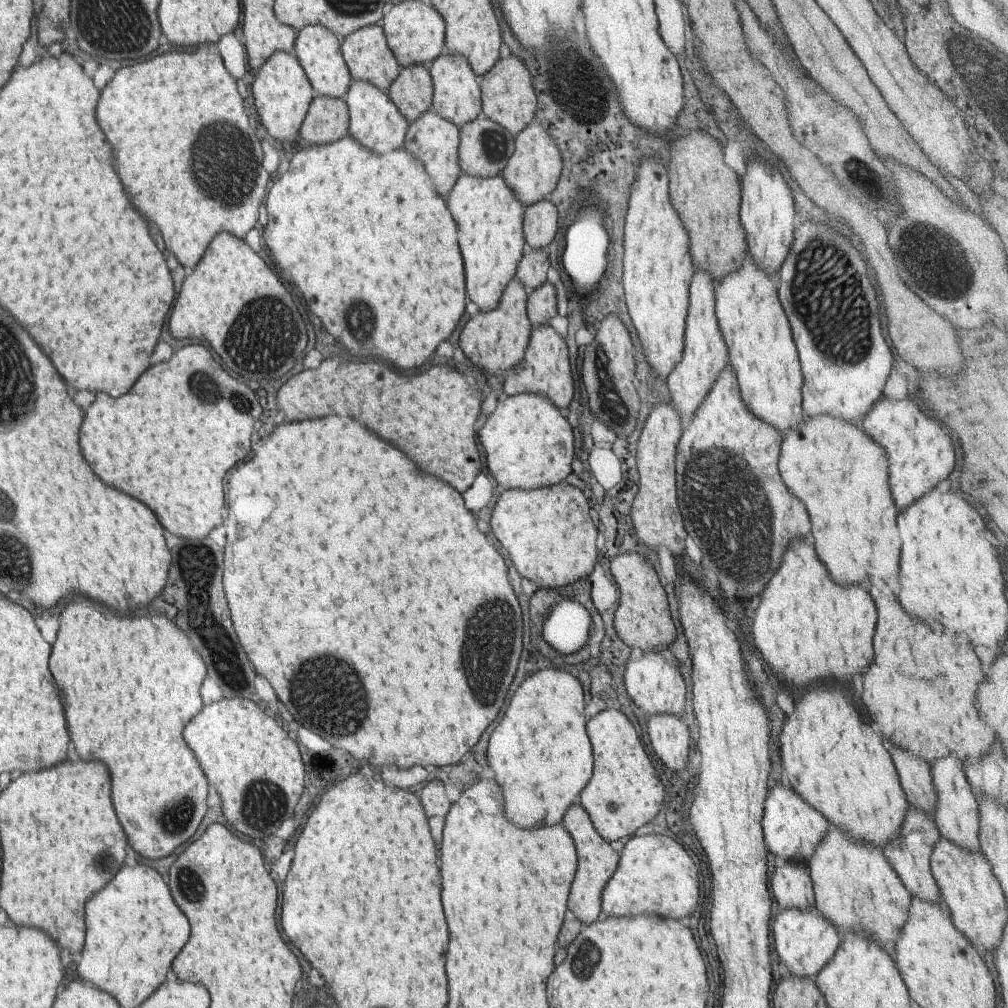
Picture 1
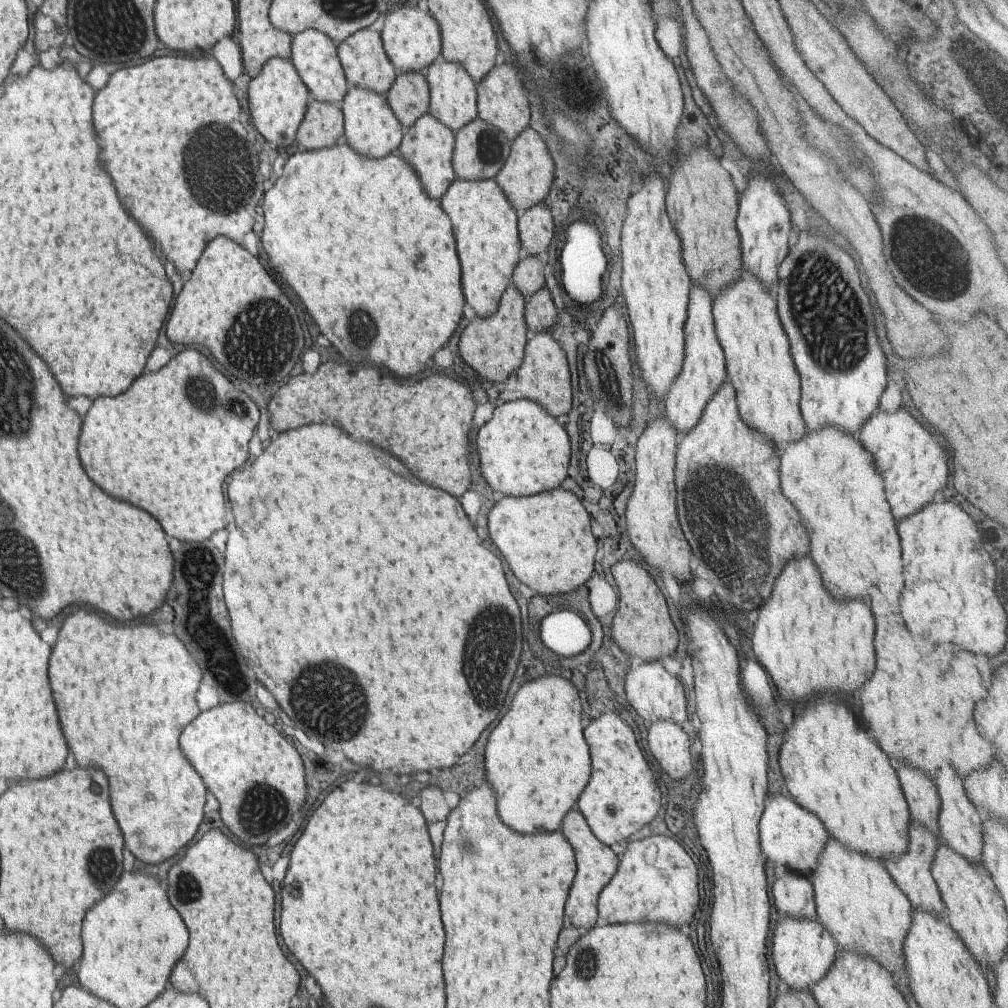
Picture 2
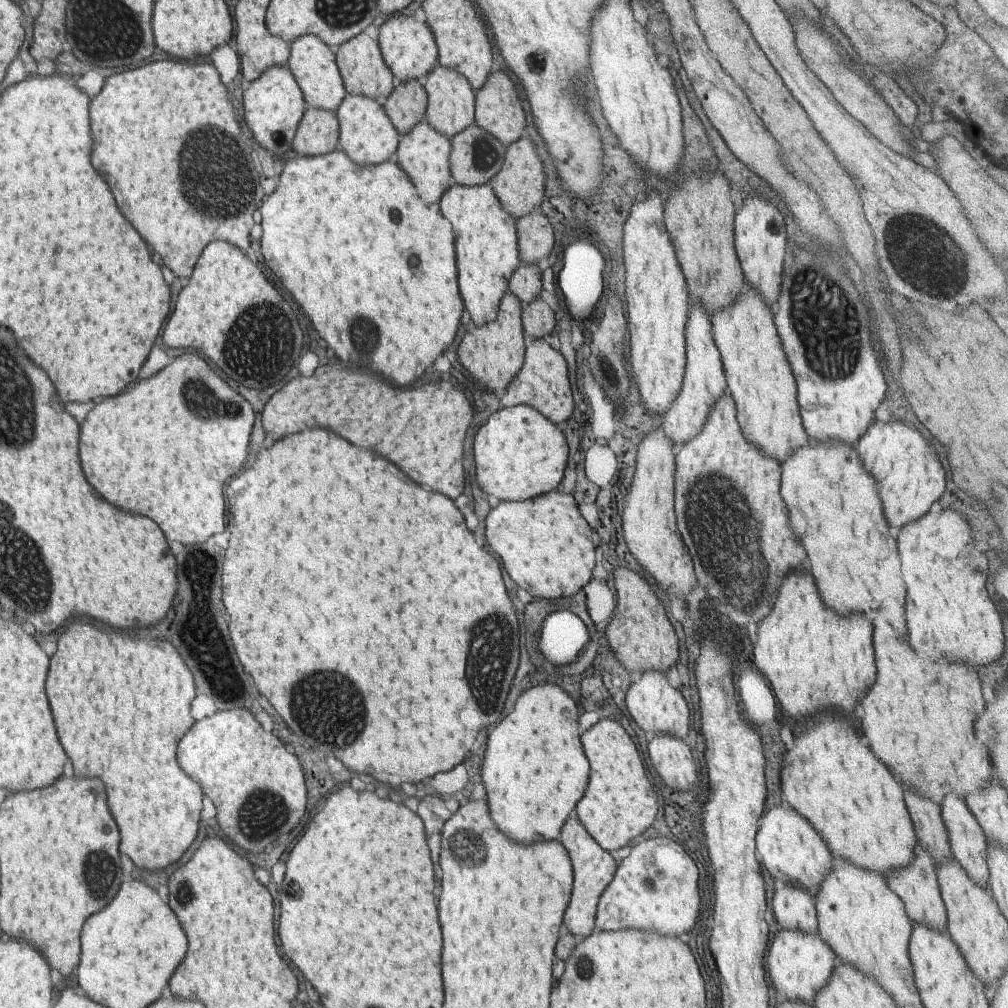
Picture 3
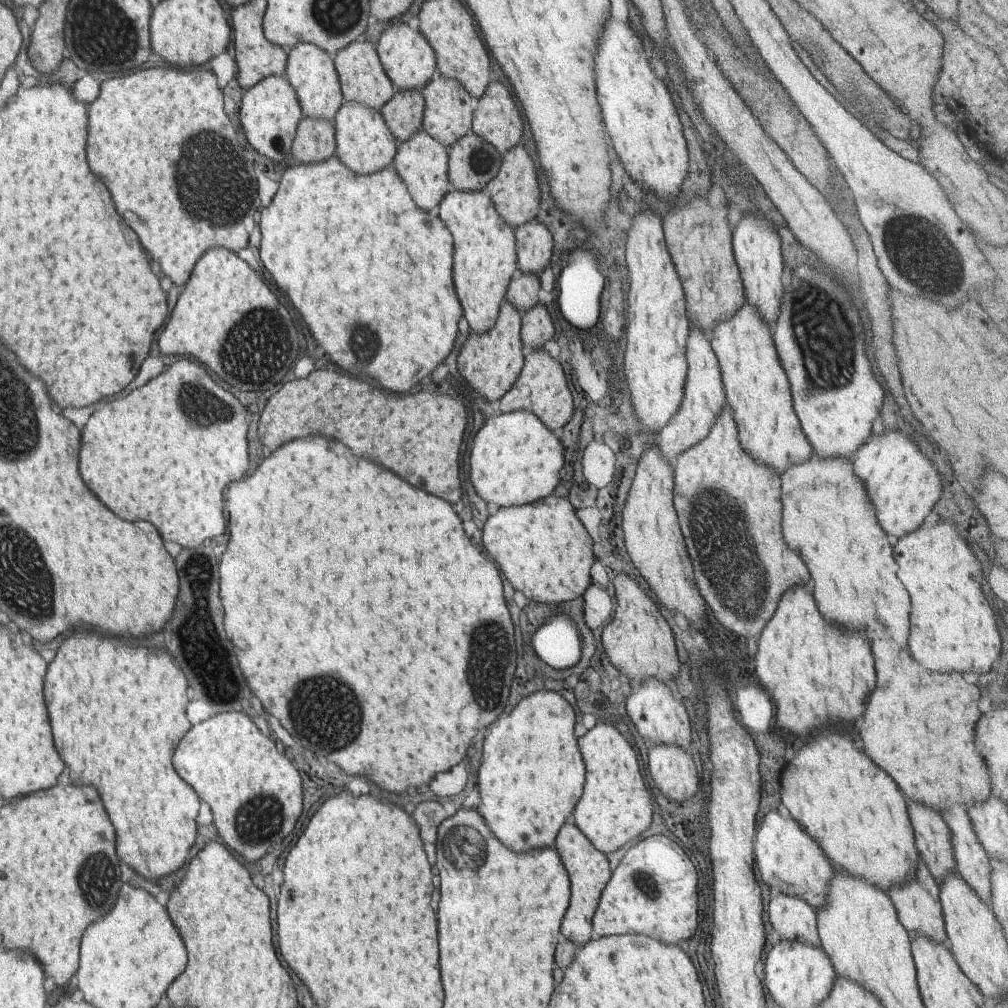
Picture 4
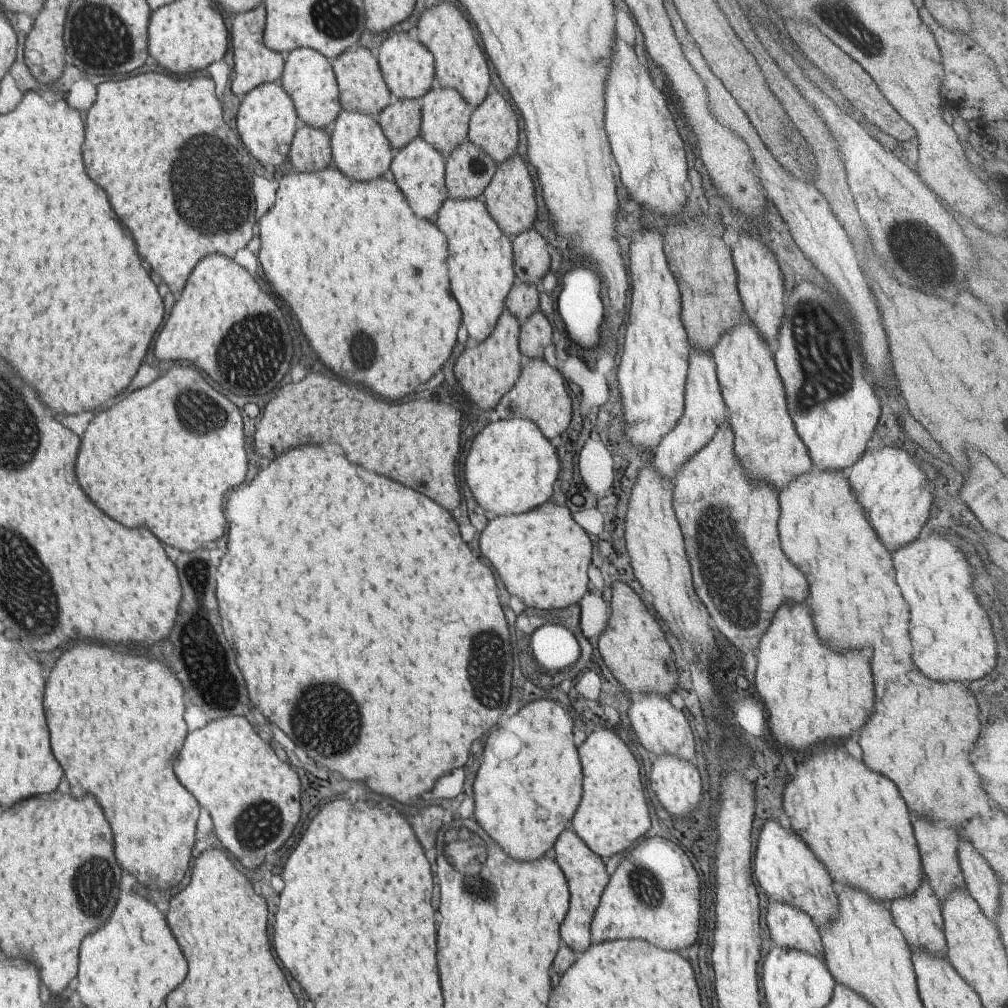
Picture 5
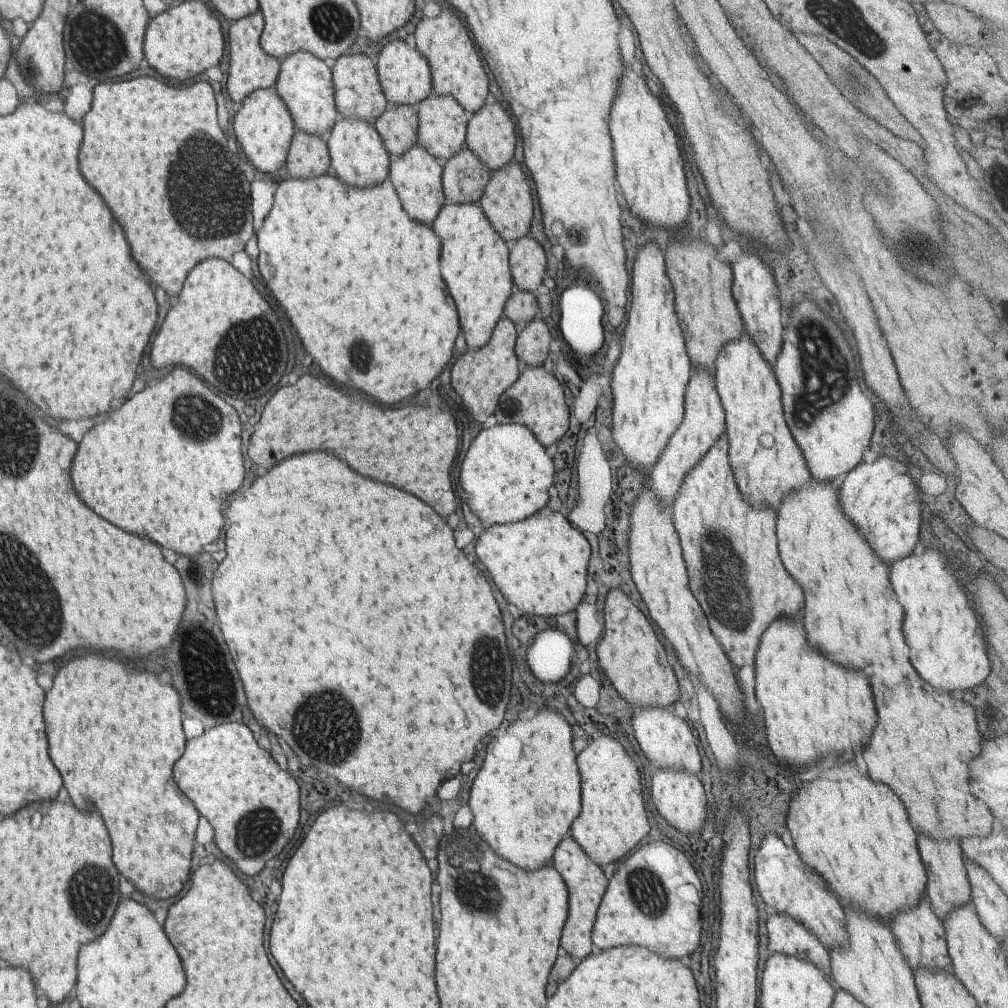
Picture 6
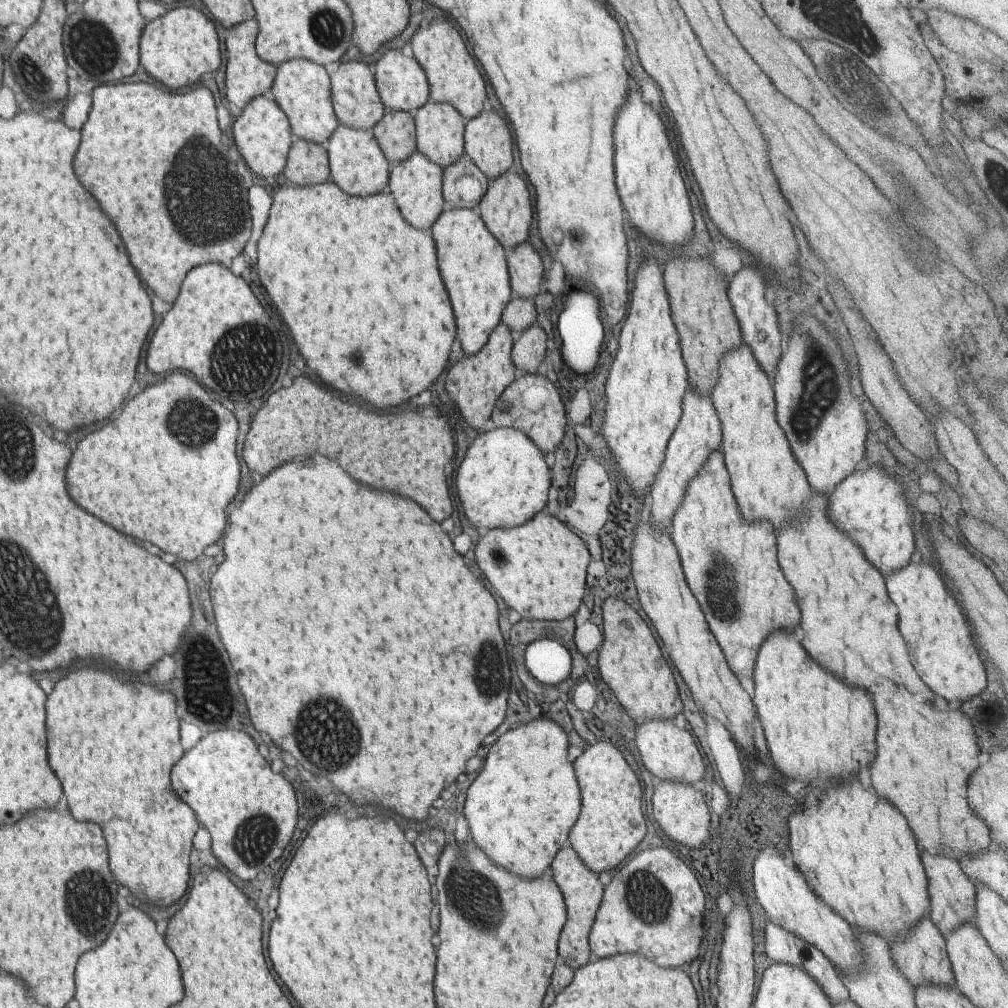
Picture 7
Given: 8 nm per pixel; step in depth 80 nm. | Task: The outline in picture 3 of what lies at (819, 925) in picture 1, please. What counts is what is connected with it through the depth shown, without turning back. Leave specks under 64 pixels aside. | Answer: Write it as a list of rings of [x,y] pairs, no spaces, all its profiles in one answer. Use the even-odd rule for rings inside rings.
[[[782,930],[770,944],[766,966],[772,986],[779,998],[799,1003],[814,1004],[816,993],[824,988],[833,975],[838,958],[829,945],[816,933]]]

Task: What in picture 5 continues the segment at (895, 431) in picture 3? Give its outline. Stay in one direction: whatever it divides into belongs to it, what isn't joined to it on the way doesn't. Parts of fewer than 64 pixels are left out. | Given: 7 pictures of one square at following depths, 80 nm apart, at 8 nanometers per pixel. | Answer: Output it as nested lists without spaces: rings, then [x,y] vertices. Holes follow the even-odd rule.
[[[880,446],[877,452],[866,450],[847,471],[847,476],[856,500],[864,506],[872,530],[880,536],[888,551],[895,552],[919,538],[930,516],[934,496],[932,482],[916,458],[911,457],[902,446]]]

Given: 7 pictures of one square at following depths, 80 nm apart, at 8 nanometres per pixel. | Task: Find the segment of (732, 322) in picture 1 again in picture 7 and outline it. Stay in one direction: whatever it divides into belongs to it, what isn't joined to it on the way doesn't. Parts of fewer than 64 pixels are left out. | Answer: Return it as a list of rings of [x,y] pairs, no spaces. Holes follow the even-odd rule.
[[[742,344],[735,351],[726,353],[719,365],[720,378],[711,392],[711,399],[721,422],[721,453],[730,475],[731,491],[745,521],[768,521],[778,532],[809,512],[808,501],[812,498],[813,490],[778,424],[772,380],[759,365],[748,345]]]

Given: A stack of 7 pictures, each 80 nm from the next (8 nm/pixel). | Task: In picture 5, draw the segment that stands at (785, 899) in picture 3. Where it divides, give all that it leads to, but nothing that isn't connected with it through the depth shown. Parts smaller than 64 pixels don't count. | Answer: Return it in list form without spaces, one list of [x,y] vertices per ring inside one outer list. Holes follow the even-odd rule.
[[[780,901],[769,902],[768,928],[772,940],[780,948],[798,949],[825,958],[820,930],[802,909]]]

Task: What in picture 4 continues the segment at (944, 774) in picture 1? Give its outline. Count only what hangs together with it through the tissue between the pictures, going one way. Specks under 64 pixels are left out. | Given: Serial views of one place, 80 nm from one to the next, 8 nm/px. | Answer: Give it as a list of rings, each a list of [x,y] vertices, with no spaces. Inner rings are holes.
[[[954,802],[950,804],[948,814],[943,815],[943,819],[950,828],[957,873],[980,896],[980,900],[991,905],[990,859],[972,828],[967,810],[964,810],[958,802]]]

